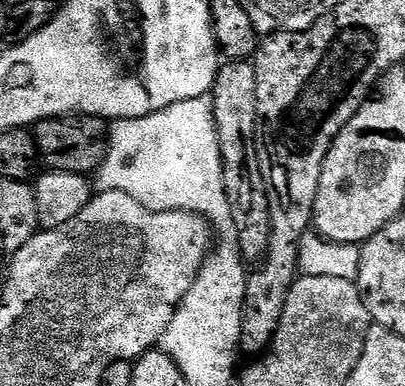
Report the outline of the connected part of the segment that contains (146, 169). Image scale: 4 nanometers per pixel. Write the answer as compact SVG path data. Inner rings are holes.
M210 97L178 102L144 118L112 121L109 126L107 159L97 171L98 178L103 190L120 190L156 214L172 210L196 214L212 227L215 225L223 234L231 236L235 233L235 221L231 218L231 205L223 183L223 157L215 127L215 104Z

